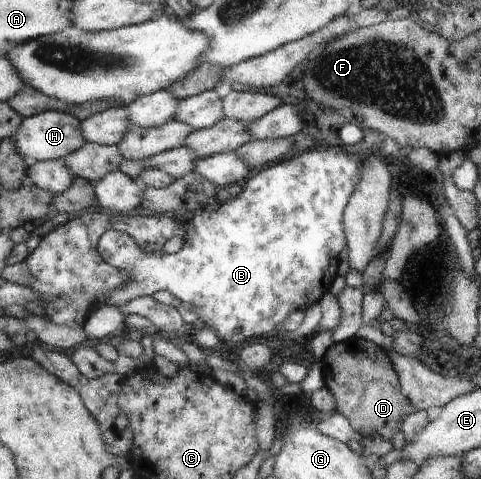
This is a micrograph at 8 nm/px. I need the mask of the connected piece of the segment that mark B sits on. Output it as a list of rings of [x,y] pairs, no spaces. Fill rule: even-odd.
[[[335,147],[329,148],[317,148],[317,150],[309,150],[309,152],[303,152],[291,160],[285,160],[281,162],[273,163],[251,173],[251,175],[242,183],[242,192],[240,192],[231,201],[224,203],[218,210],[211,212],[199,212],[192,222],[187,226],[188,235],[185,238],[184,247],[175,254],[165,254],[165,252],[150,252],[143,250],[139,246],[139,242],[135,240],[129,233],[124,233],[120,229],[111,229],[103,235],[100,242],[100,250],[102,256],[107,262],[111,263],[119,270],[127,270],[127,274],[131,274],[131,280],[119,288],[116,293],[111,294],[109,298],[101,298],[97,300],[97,303],[102,305],[115,305],[123,306],[135,298],[154,296],[162,291],[169,291],[175,294],[177,298],[182,299],[183,302],[188,302],[197,308],[201,319],[205,322],[207,327],[213,328],[219,336],[221,336],[223,342],[243,342],[243,340],[249,340],[253,336],[271,336],[273,330],[289,316],[291,310],[297,308],[307,308],[312,304],[315,304],[319,298],[325,296],[325,292],[329,292],[329,284],[335,280],[337,276],[337,260],[339,260],[339,252],[345,248],[345,232],[343,232],[343,208],[345,204],[349,202],[351,194],[355,190],[357,183],[362,180],[363,172],[361,172],[361,166],[364,166],[365,159],[355,156],[349,156],[345,154],[342,148],[337,150]]]

